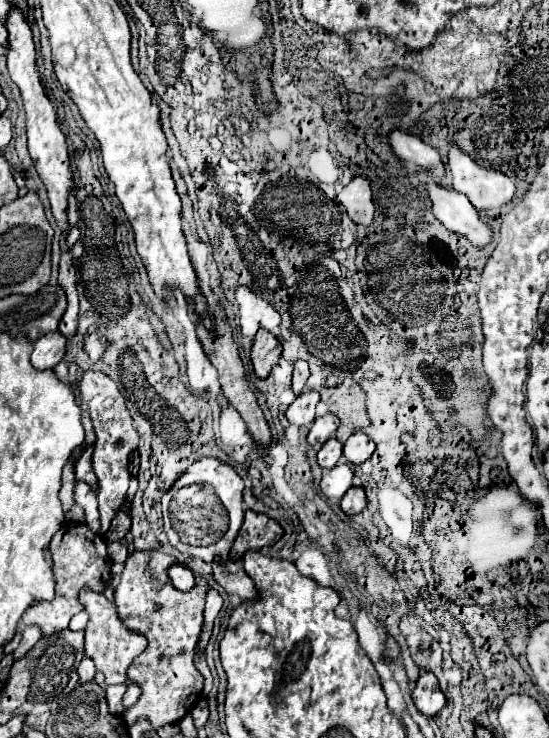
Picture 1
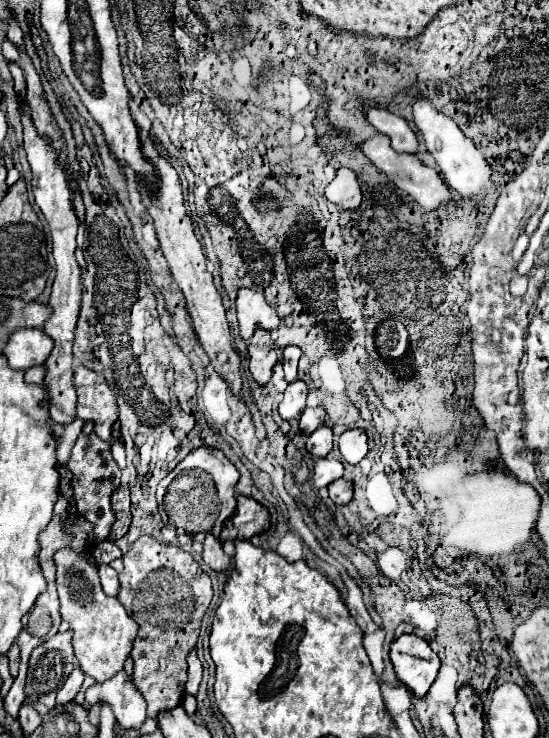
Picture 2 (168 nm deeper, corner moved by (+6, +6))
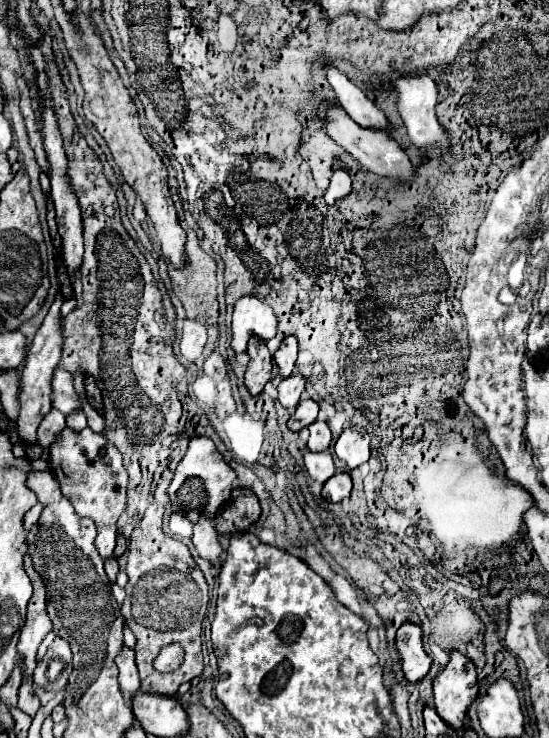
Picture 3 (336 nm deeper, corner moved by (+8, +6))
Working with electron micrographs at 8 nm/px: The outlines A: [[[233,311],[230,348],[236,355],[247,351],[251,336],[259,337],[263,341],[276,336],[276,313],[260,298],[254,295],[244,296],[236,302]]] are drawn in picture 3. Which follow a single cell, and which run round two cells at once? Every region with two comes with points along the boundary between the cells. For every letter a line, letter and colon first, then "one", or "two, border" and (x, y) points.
A: one

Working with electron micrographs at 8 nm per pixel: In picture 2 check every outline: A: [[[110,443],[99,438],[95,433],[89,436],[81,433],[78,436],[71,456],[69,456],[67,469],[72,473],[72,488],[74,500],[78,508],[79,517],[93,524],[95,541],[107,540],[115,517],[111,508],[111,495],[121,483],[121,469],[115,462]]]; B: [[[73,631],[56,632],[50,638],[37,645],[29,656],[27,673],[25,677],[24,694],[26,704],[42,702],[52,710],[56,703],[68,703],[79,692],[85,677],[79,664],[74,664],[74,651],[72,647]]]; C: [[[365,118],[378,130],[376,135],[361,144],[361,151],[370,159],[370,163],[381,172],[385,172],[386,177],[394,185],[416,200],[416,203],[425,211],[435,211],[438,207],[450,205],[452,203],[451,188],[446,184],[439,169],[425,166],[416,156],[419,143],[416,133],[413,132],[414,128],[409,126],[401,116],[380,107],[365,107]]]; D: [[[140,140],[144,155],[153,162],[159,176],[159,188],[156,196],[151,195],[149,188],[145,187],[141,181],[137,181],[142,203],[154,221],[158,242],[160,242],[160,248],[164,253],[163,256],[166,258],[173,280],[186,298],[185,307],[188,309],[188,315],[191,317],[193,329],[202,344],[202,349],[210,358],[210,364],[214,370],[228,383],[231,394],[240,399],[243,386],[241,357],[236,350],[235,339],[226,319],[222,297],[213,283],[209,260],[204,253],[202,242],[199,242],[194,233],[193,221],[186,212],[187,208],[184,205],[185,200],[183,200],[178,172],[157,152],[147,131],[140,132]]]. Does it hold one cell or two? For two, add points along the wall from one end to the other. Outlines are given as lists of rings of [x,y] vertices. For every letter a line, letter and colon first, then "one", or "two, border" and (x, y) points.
A: one
B: two, border (75, 664), (57, 692), (57, 702)
C: two, border (378, 133), (383, 133), (387, 137), (394, 150), (410, 152), (415, 155)
D: one

